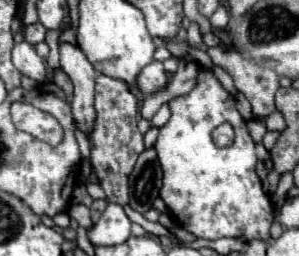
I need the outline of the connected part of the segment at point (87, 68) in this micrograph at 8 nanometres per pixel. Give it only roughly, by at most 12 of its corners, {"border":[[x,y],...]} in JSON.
{"border":[[60,44],[60,68],[74,84],[72,116],[94,124],[96,70],[78,44]]}

